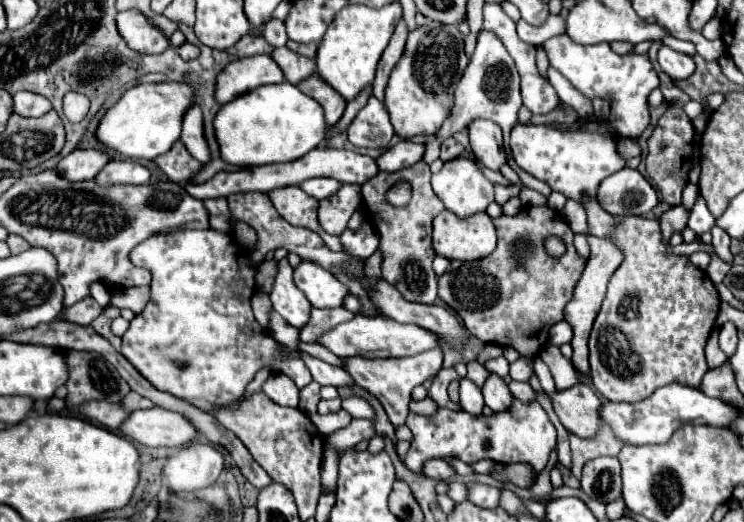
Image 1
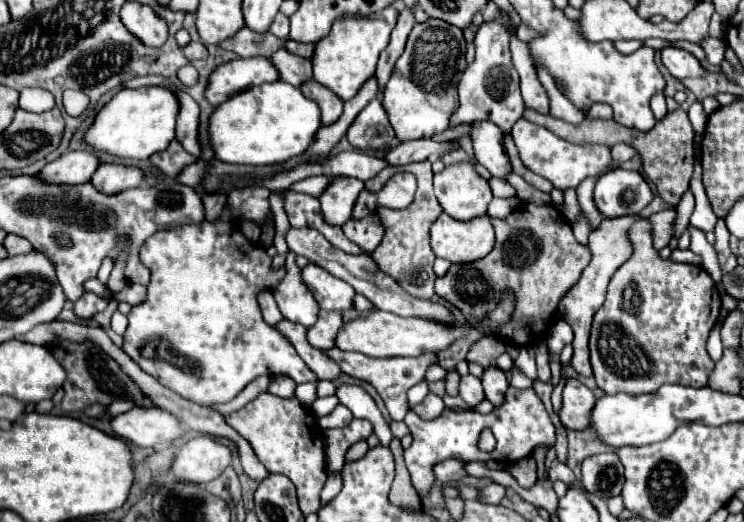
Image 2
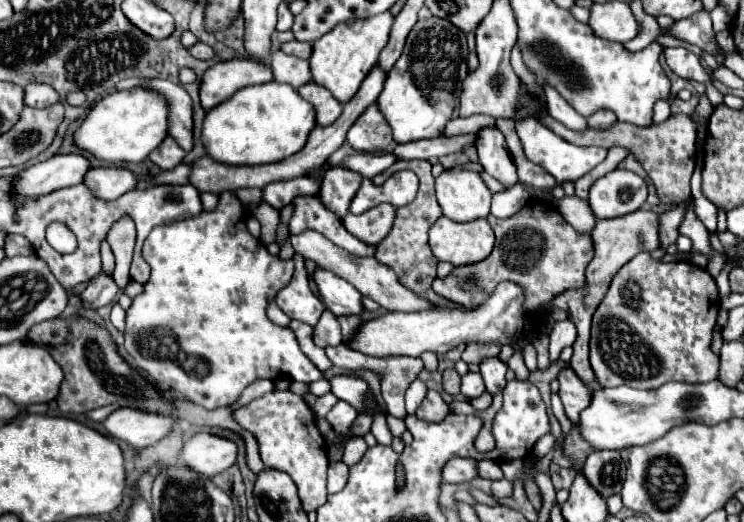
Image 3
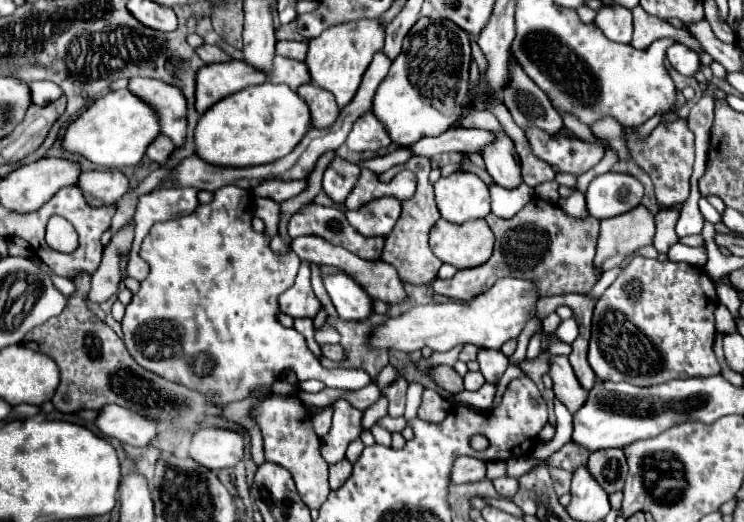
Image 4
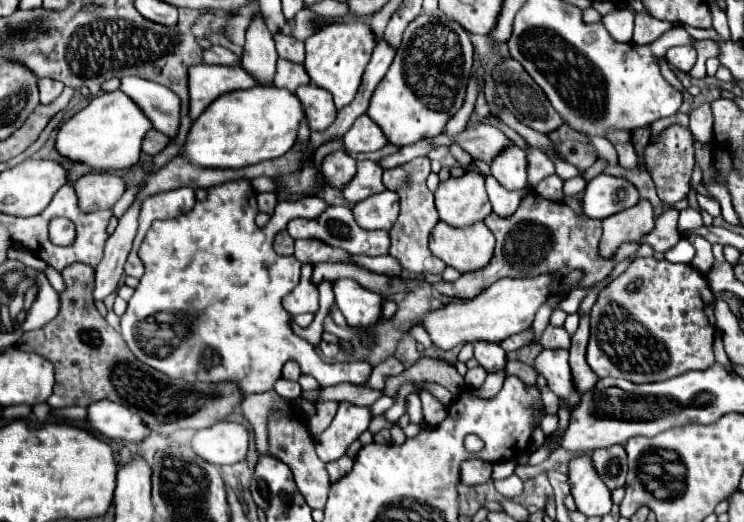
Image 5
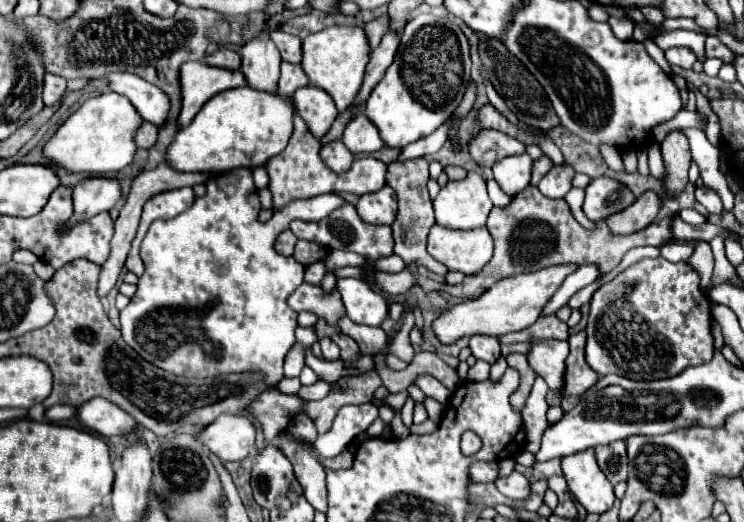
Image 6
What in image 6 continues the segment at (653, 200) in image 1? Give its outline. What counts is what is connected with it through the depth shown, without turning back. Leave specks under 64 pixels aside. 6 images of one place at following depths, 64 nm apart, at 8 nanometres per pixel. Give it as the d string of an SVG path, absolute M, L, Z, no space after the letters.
M600 176L586 186L586 200L582 204L582 210L592 222L600 222L624 210L632 202L634 194L624 184L608 176Z

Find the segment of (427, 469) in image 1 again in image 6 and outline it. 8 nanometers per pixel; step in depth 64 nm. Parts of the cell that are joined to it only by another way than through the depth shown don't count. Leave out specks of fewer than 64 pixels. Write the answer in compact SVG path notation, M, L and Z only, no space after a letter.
M478 462L478 464L472 464L472 470L470 470L470 476L472 476L472 482L494 482L498 478L498 462Z

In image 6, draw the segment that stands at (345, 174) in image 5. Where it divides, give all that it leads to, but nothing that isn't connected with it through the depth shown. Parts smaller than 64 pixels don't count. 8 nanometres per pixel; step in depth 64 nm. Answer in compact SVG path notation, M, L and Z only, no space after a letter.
M334 140L330 144L326 144L320 152L322 160L328 164L328 168L332 168L334 172L344 172L350 168L354 156L348 152L348 148L342 144L342 140Z

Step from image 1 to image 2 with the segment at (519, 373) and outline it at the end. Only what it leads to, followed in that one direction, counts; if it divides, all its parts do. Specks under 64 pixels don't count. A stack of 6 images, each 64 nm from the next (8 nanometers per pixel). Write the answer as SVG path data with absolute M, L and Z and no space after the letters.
M530 346L520 348L520 356L514 360L514 364L528 376L528 378L536 378L536 360L534 360L534 350Z

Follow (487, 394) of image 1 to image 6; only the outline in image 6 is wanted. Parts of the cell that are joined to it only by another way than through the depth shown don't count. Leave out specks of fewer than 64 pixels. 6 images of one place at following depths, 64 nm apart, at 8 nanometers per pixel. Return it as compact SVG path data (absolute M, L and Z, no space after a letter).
M472 336L468 348L478 360L486 360L490 364L500 356L500 342L494 336Z

